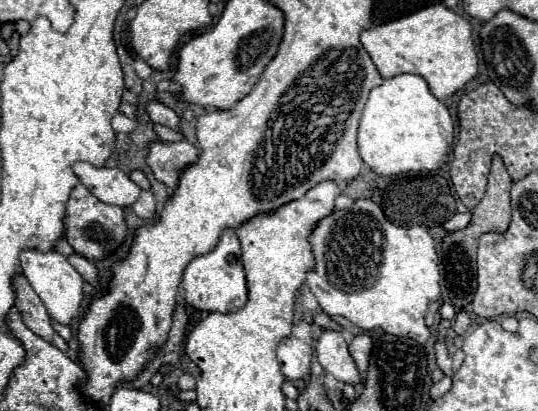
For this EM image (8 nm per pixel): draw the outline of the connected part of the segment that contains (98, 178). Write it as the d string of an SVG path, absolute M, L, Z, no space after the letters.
M77 162L73 170L81 184L85 184L105 204L129 208L143 192L121 168L97 168L89 162Z

